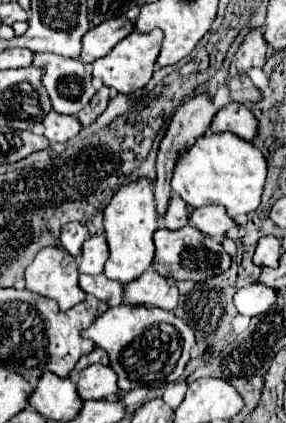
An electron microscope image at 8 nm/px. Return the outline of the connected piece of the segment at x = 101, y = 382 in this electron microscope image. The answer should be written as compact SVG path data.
M92 364L80 372L78 394L82 400L102 400L112 398L118 392L118 376L110 366Z

